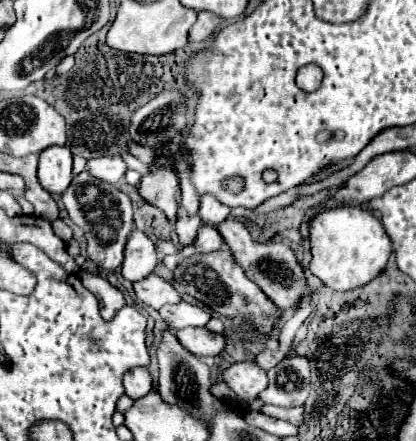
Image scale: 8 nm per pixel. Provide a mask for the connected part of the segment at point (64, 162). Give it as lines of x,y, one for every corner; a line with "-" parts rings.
50,147
40,153
38,179
48,193
62,195
72,181
72,153
68,147

